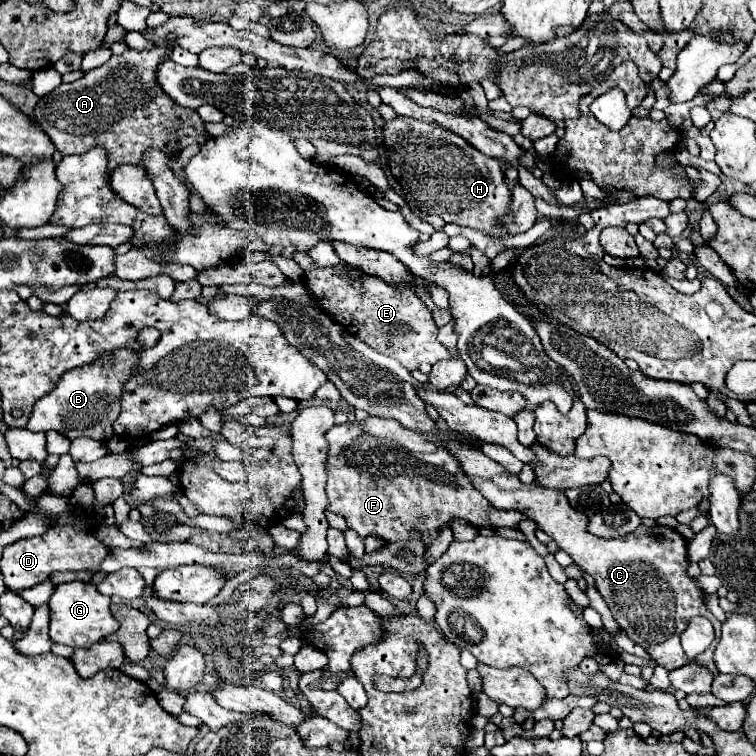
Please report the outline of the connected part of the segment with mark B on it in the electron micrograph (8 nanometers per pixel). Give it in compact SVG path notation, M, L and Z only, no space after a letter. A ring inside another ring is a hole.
M116 348L116 352L100 354L98 360L92 364L72 368L72 372L66 372L48 396L42 396L34 404L34 412L26 428L32 432L58 430L70 440L78 436L90 436L96 440L112 438L112 424L120 414L124 384L130 380L132 372L136 372L136 364L140 364L140 356L136 356L136 350Z

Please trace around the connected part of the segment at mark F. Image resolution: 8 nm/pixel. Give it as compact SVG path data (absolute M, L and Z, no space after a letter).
M370 416L364 422L346 422L342 426L334 426L328 430L326 436L330 450L328 450L328 510L334 514L344 516L348 528L358 532L362 538L378 536L384 542L398 542L418 536L424 544L430 544L438 536L440 526L448 526L452 518L462 518L474 526L488 526L494 530L512 528L518 530L518 524L526 520L522 512L508 512L496 510L476 488L464 472L460 472L460 464L456 458L450 456L446 448L436 448L436 444L428 442L422 434L396 424L396 420L384 420Z

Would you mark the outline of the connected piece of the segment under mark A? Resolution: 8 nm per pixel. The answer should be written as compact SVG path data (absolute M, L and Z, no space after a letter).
M154 46L146 52L126 50L120 56L112 56L106 64L90 70L82 80L60 84L40 98L34 110L36 122L62 154L82 154L90 146L104 146L108 150L110 172L120 164L140 166L142 152L148 146L174 156L188 144L204 144L208 134L204 132L204 122L198 112L176 104L156 84L154 70L166 60L170 50L172 46Z

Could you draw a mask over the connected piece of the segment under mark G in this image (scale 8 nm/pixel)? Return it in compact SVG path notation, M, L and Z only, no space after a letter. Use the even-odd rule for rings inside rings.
M64 582L58 584L50 602L50 638L54 642L72 646L72 648L88 648L94 642L104 640L114 634L120 624L114 620L110 612L110 598L100 594L94 584L88 582Z

